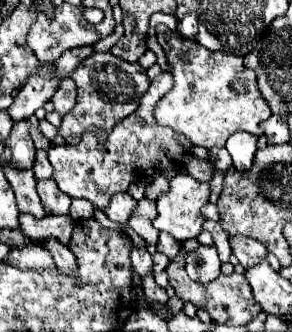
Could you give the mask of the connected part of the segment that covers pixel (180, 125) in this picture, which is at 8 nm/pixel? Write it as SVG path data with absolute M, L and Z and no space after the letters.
M164 24L156 26L156 40L164 48L164 54L174 76L174 88L156 104L154 118L160 126L168 126L186 136L194 146L222 148L238 130L260 136L260 122L272 112L262 100L256 74L244 68L244 62L236 54L204 50L204 46L168 30Z

